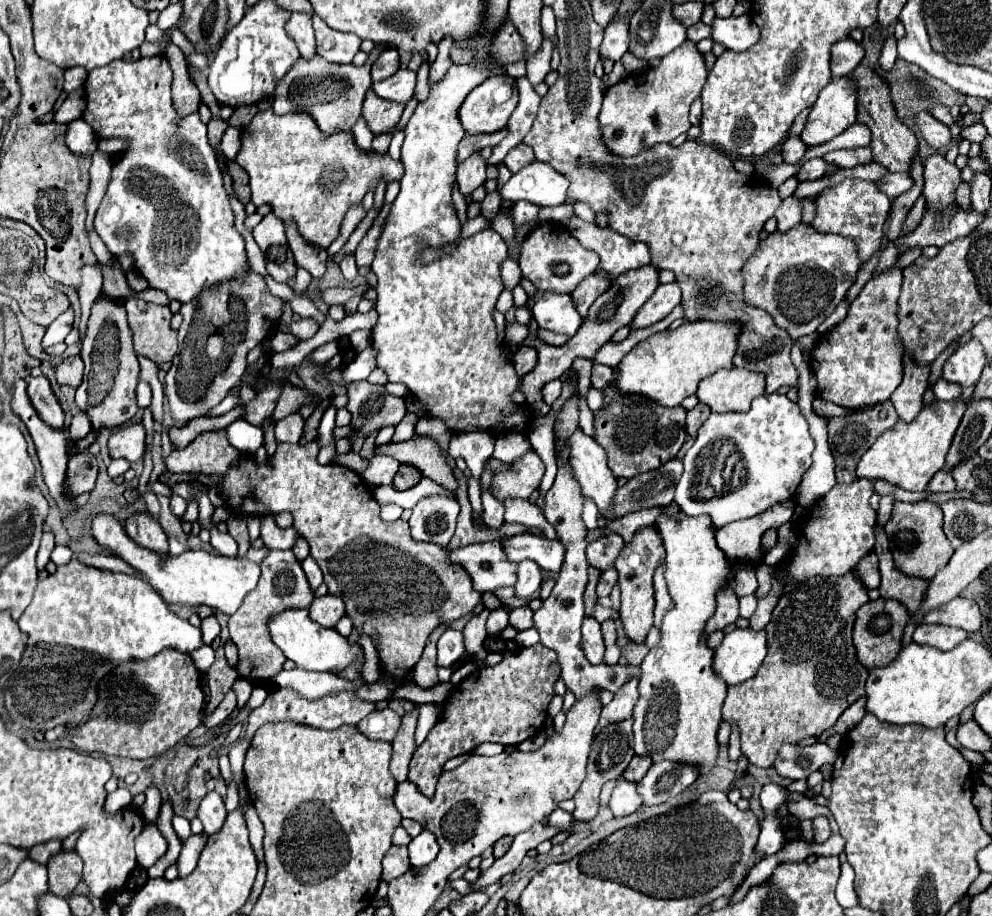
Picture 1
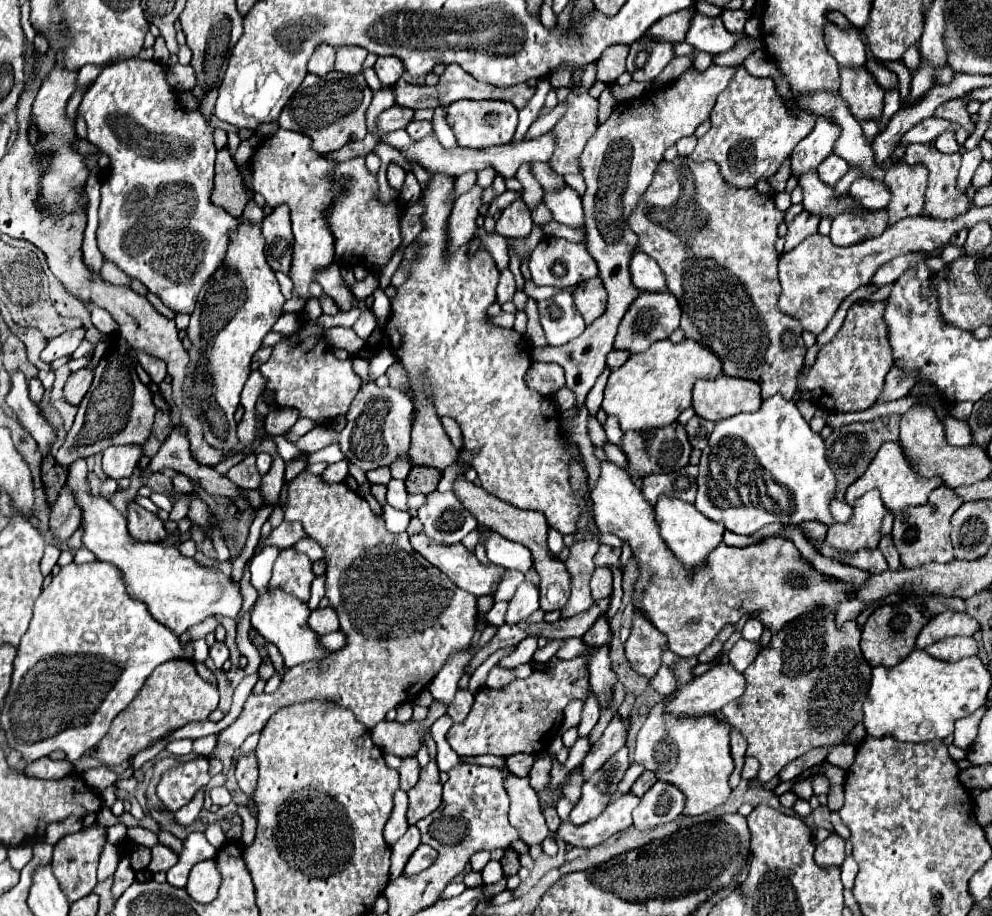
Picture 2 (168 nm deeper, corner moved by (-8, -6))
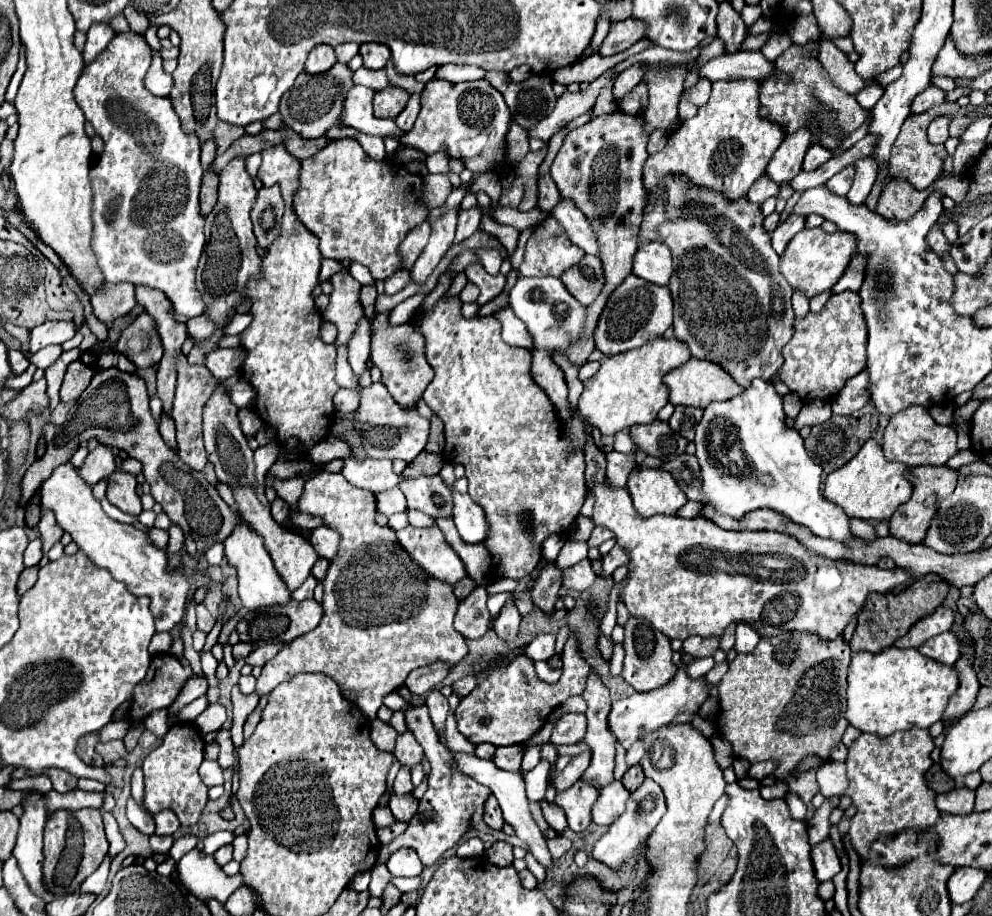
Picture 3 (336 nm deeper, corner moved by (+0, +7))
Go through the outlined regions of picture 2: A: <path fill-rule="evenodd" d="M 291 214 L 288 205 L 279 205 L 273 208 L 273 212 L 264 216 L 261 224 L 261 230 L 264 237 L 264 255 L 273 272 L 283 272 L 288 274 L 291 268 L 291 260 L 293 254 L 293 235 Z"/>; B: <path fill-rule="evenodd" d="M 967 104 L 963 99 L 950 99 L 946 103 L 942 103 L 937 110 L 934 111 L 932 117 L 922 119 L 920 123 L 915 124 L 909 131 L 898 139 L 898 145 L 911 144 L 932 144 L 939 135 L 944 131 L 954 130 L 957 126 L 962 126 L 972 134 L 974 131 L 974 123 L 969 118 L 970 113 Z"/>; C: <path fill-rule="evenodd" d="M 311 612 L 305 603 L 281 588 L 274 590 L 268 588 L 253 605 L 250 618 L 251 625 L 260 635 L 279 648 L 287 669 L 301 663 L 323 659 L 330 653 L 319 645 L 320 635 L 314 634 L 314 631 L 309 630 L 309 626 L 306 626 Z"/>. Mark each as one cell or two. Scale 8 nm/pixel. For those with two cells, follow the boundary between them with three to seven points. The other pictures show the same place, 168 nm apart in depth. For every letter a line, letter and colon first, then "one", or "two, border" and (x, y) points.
A: one
B: two, border (932, 116), (947, 118), (957, 125)
C: one

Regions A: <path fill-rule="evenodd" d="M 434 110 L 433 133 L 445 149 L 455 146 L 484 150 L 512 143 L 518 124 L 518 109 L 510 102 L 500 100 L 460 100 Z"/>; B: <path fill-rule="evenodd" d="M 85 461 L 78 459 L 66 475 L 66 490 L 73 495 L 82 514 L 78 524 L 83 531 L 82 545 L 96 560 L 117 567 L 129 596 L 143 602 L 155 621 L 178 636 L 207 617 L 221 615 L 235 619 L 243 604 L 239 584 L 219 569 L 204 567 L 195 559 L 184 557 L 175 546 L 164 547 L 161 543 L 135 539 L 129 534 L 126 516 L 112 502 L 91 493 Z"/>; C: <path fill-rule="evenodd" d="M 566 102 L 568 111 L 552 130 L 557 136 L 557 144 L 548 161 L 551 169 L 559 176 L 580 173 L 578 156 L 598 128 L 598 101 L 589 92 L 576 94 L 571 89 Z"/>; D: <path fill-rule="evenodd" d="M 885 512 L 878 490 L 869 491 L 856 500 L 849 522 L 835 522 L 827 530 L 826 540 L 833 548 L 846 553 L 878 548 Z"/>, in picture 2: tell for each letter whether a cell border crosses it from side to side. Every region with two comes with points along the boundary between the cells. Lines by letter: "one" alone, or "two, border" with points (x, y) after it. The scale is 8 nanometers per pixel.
A: two, border (445, 107), (445, 120), (452, 130), (458, 145)
B: one
C: one
D: one

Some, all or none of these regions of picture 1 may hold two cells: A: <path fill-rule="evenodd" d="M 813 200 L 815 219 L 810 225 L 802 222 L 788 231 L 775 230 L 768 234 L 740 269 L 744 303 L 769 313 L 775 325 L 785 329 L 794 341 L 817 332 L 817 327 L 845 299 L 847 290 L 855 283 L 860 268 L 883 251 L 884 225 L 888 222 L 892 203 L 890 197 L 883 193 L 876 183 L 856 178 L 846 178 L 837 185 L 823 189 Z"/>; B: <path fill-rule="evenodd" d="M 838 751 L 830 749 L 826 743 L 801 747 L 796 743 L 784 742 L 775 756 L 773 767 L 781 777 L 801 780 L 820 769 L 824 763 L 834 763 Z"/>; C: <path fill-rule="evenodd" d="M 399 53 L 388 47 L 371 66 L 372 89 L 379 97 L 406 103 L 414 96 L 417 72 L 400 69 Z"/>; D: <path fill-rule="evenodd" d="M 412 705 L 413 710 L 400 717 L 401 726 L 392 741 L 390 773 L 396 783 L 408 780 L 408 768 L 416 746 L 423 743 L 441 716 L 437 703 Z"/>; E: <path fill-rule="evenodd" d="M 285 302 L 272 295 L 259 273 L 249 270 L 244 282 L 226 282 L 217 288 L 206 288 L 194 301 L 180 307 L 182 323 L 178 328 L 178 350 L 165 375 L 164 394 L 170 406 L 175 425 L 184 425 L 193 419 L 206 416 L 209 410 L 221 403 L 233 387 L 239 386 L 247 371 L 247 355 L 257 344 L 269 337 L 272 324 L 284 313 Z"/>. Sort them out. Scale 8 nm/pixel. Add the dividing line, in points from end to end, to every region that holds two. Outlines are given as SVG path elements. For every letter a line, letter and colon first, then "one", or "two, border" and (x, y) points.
A: two, border (810, 226), (819, 231), (841, 234), (848, 237), (856, 246), (856, 253), (861, 266)
B: one
C: two, border (399, 70), (384, 79), (372, 82)
D: two, border (420, 705), (413, 735), (416, 745)
E: one

